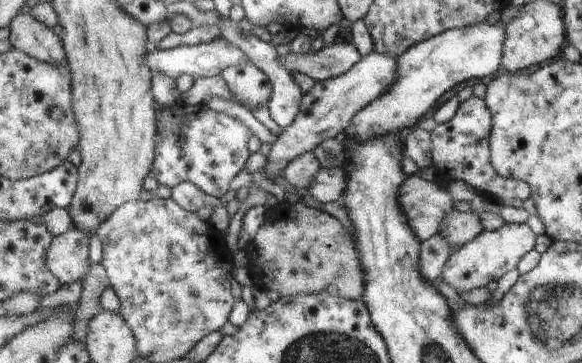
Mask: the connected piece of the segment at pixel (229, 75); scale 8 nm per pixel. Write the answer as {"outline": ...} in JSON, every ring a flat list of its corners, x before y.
{"outline":[[239,63,221,74,231,93,249,107,265,107,273,93,271,78,254,63]]}

